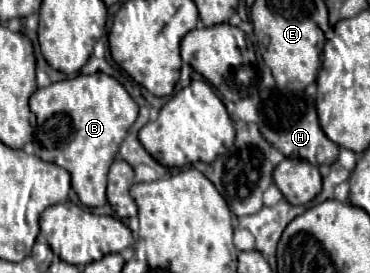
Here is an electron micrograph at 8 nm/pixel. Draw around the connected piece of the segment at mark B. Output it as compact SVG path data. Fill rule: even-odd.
M103 72L77 74L73 78L53 82L39 88L29 100L31 112L37 116L35 140L41 148L35 154L43 160L55 162L71 174L71 186L77 192L81 204L103 206L105 184L109 166L119 150L119 144L127 136L129 126L137 120L137 104L113 76Z

